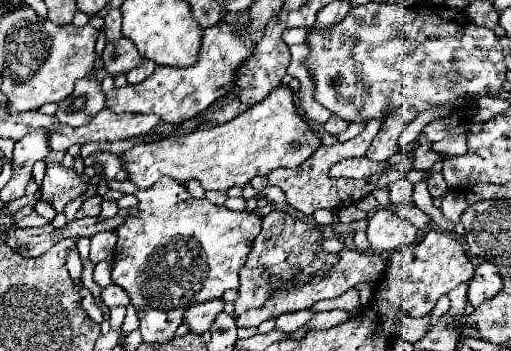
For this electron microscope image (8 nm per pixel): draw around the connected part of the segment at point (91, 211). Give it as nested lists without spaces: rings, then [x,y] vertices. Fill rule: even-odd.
[[[98,194],[92,196],[92,198],[88,198],[88,200],[84,200],[84,204],[82,204],[81,208],[76,213],[76,219],[99,216],[102,200],[104,200],[104,198],[98,196]]]

